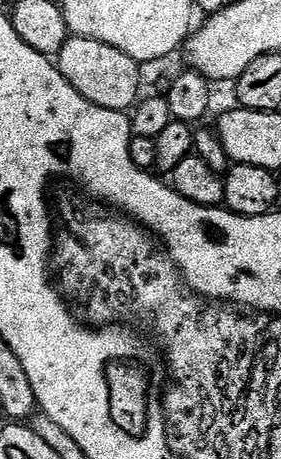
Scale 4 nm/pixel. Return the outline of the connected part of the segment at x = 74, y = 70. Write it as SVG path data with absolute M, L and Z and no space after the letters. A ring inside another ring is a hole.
M67 37L64 48L56 55L56 65L64 80L84 96L92 104L109 110L129 111L139 101L138 89L142 86L140 64L132 60L120 48L112 48L112 44L100 44L100 40Z

